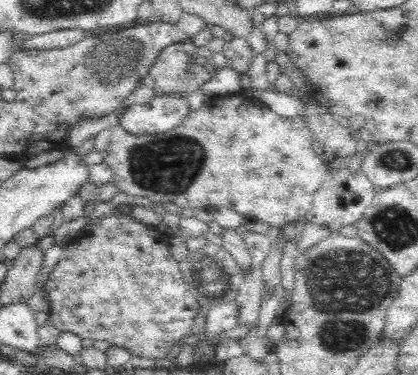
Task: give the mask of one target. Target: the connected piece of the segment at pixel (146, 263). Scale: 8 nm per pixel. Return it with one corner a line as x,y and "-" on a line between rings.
114,213
106,216
94,231
66,245
63,259
40,284
38,292
50,305
49,316
54,327
81,339
110,341
134,356
148,359
165,358
175,351
178,341
192,331
202,305
186,286
165,237
158,226
138,222
128,214

